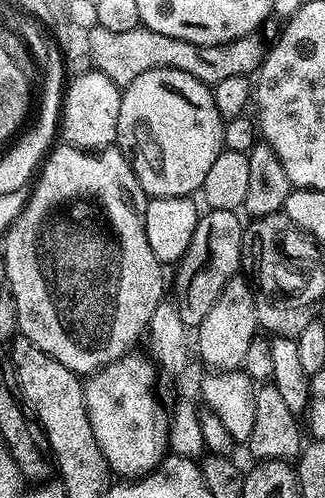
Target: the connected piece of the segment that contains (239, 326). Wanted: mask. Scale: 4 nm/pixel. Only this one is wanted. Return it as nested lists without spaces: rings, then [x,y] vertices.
[[[243,276],[231,277],[222,287],[222,295],[214,299],[214,307],[195,330],[194,345],[200,348],[200,357],[212,371],[236,371],[243,366],[246,351],[258,335],[256,323],[256,294],[253,286],[243,281]]]

